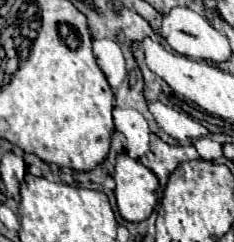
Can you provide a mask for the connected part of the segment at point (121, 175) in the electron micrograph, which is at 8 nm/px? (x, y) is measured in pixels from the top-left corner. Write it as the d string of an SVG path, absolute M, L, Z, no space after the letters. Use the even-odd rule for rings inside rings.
M123 152L117 156L113 180L117 182L115 198L117 198L119 214L129 222L147 220L147 216L157 206L157 198L159 198L157 176L139 160Z

